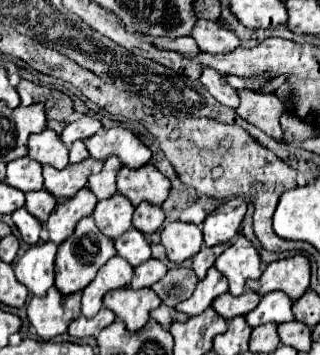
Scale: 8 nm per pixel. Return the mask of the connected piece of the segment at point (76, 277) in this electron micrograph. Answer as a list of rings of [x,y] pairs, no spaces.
[[[85,217],[83,221],[79,221],[75,233],[67,241],[63,241],[63,245],[57,247],[55,287],[61,293],[83,291],[93,281],[93,277],[97,275],[101,265],[107,259],[111,259],[113,255],[115,255],[115,241],[111,241],[109,237],[103,237],[103,233],[99,233],[99,227],[95,225],[93,217]]]

